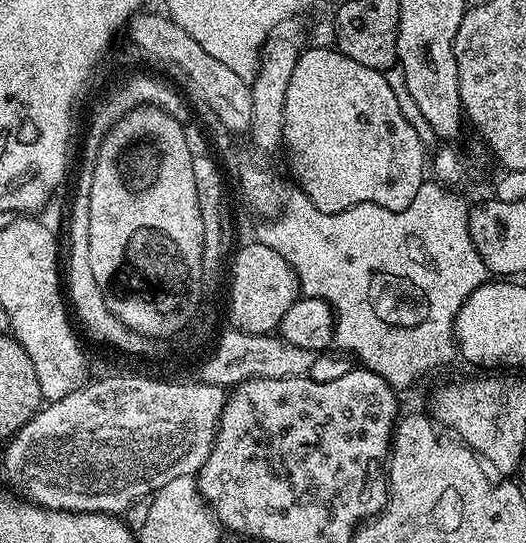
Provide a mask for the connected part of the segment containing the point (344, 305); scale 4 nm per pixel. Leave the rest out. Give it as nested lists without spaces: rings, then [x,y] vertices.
[[[424,182],[421,186],[421,190],[417,190],[417,198],[413,198],[413,202],[410,206],[408,206],[405,210],[401,210],[400,212],[394,212],[393,210],[389,210],[388,208],[382,208],[381,206],[377,206],[376,204],[358,204],[357,206],[353,206],[349,210],[345,210],[344,212],[338,212],[337,214],[325,214],[321,210],[317,210],[317,206],[313,206],[313,202],[309,202],[309,198],[305,193],[301,190],[295,190],[295,193],[292,194],[291,197],[284,199],[282,201],[281,207],[277,213],[277,215],[270,222],[264,223],[267,224],[263,229],[260,230],[259,236],[257,236],[258,243],[264,244],[265,246],[269,246],[273,250],[277,250],[277,254],[281,254],[281,258],[285,258],[285,262],[289,262],[289,266],[295,272],[295,277],[299,280],[299,291],[303,296],[312,296],[313,298],[321,298],[324,302],[329,305],[331,309],[335,312],[335,338],[334,343],[336,345],[340,344],[341,347],[344,348],[345,351],[348,352],[351,356],[356,356],[358,363],[362,365],[362,367],[367,368],[370,372],[376,372],[381,378],[385,378],[385,382],[389,382],[389,386],[396,390],[402,390],[402,388],[407,388],[410,386],[414,380],[419,380],[422,378],[426,372],[431,372],[434,368],[439,368],[442,364],[447,364],[451,359],[456,359],[457,356],[457,345],[455,343],[455,319],[457,318],[457,314],[461,310],[461,306],[463,303],[467,301],[469,298],[469,294],[473,294],[473,290],[477,290],[482,284],[488,283],[489,273],[487,267],[485,266],[485,262],[481,258],[481,254],[477,254],[477,246],[473,246],[473,238],[469,234],[469,218],[471,217],[469,211],[469,204],[466,204],[465,201],[462,200],[461,197],[458,196],[458,191],[452,190],[450,187],[444,186],[438,182]]]

